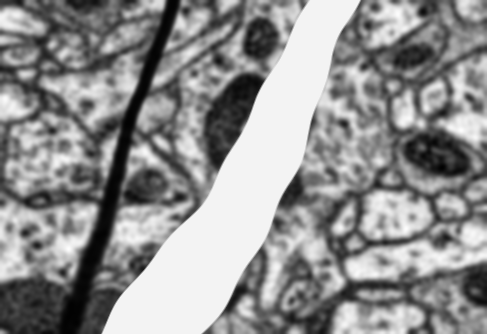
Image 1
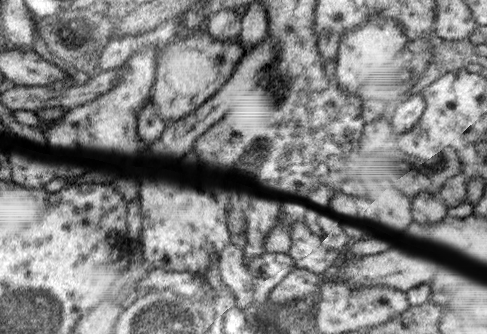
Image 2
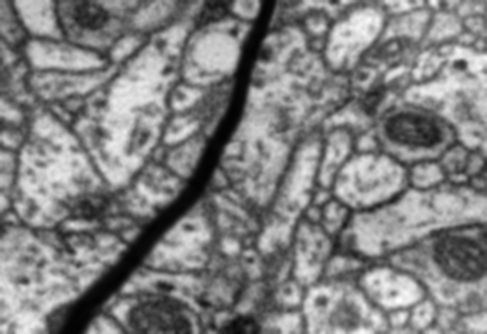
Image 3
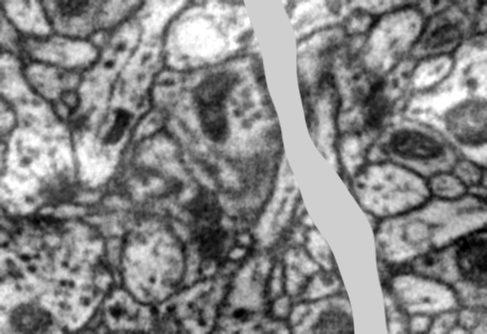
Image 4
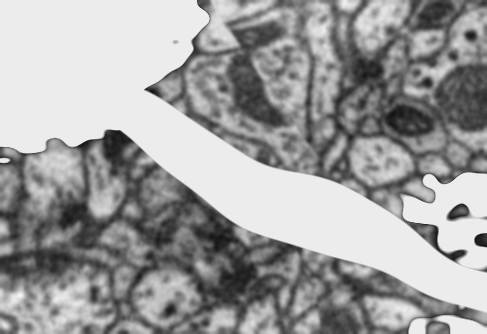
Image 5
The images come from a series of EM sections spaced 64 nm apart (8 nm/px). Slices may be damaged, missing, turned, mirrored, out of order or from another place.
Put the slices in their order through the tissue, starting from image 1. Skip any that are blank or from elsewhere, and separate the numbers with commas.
1, 2, 3, 4, 5

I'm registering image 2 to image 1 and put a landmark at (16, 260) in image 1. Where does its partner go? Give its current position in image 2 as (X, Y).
(16, 261)

